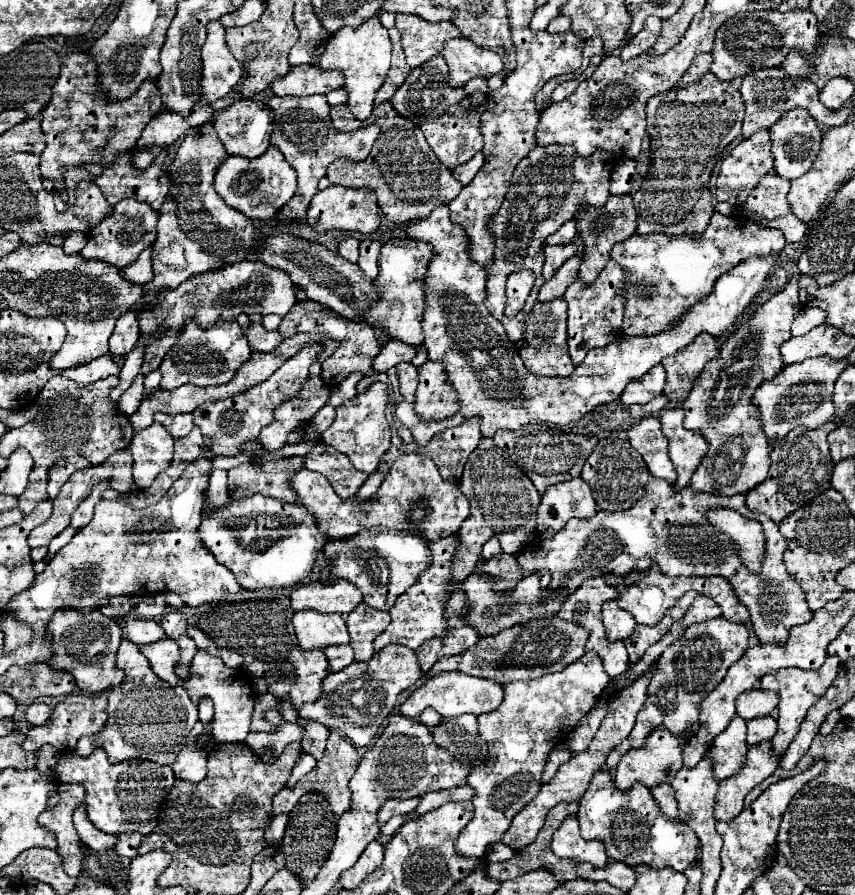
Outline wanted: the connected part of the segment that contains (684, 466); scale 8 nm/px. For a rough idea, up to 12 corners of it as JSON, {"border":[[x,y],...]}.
{"border":[[679,405],[661,415],[669,457],[677,469],[675,491],[687,487],[707,455],[707,439],[683,427]]}

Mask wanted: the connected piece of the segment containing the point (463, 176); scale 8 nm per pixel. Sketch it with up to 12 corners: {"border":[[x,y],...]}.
{"border":[[473,155],[467,163],[455,167],[453,177],[463,185],[481,169],[485,157]]}

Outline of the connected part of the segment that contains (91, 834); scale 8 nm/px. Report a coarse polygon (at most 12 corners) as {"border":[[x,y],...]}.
{"border":[[85,805],[73,813],[81,841],[93,851],[111,851],[117,835],[99,831],[85,813]]}

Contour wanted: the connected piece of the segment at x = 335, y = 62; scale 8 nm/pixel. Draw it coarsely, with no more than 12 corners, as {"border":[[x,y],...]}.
{"border":[[377,15],[329,39],[317,67],[343,71],[345,105],[365,121],[391,63]]}

